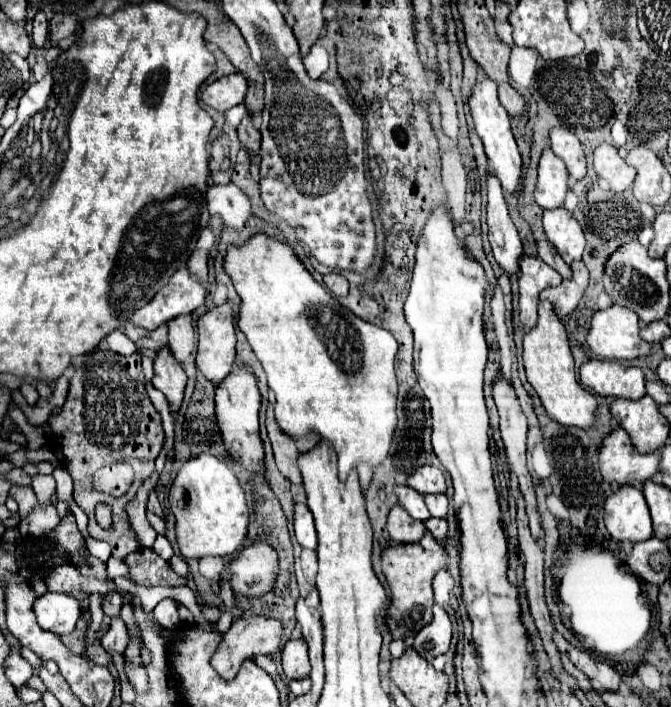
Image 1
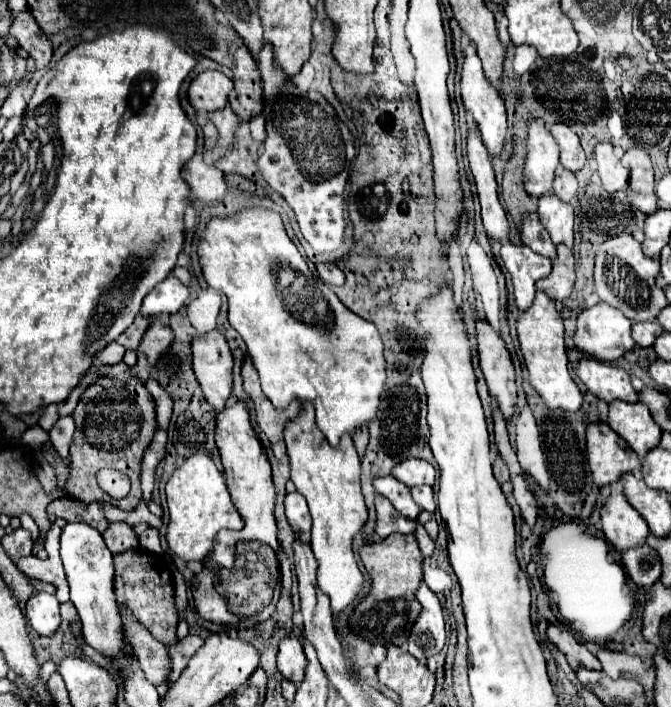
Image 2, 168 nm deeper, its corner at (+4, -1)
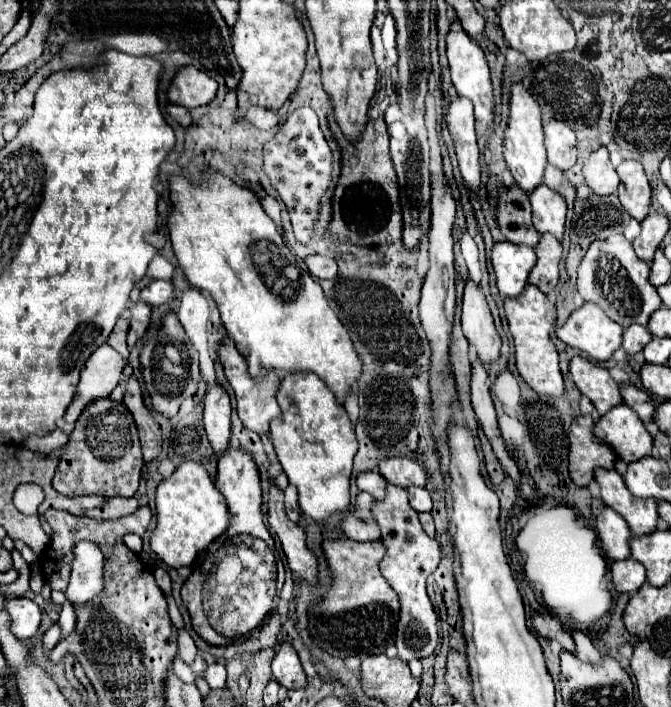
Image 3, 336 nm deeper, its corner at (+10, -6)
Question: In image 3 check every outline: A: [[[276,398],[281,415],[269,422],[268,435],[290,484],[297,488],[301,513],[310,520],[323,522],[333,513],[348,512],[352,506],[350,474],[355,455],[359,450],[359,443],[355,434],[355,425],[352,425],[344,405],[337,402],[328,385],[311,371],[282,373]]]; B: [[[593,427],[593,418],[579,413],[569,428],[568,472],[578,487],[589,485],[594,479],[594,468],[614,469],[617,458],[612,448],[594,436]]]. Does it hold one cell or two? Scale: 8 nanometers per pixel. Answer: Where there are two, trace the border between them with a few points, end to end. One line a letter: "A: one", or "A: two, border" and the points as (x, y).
A: one
B: one

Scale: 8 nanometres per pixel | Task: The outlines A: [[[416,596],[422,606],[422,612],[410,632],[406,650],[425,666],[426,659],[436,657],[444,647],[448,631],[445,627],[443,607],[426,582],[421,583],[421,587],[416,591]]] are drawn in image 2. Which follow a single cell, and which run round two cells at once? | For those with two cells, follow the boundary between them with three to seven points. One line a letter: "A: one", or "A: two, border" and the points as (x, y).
A: one

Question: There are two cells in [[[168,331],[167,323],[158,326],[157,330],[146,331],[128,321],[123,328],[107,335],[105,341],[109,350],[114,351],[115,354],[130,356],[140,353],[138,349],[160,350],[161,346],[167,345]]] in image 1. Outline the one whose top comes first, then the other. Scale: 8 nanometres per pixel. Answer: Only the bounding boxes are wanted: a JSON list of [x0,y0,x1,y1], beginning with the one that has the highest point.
[[122,321,168,351],[105,328,140,356]]

